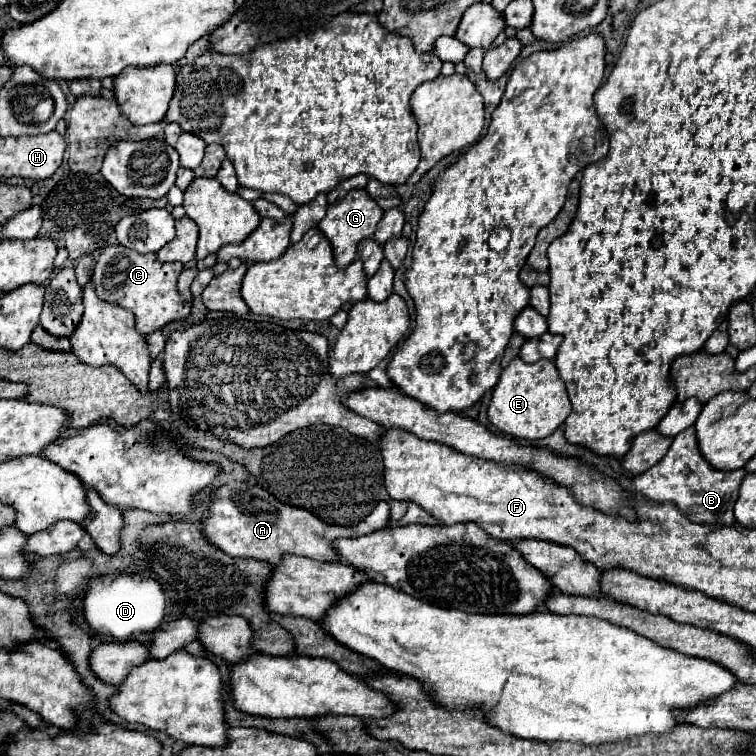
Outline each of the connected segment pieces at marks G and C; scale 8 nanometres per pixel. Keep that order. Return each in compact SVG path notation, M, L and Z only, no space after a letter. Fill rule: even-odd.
M352 190L350 194L346 194L344 200L340 200L338 204L328 206L326 216L320 220L318 228L322 230L322 234L328 238L328 242L332 244L334 250L334 262L338 268L348 266L354 258L356 258L356 246L366 240L372 238L376 232L378 222L382 220L384 212L382 208L374 202L374 198L370 198L366 194L366 190Z
M106 246L96 262L92 282L96 294L106 300L120 304L134 312L136 330L146 336L154 330L160 330L172 320L182 320L190 314L190 304L184 302L176 290L176 280L182 272L182 264L158 262L156 254L140 254L124 246Z

